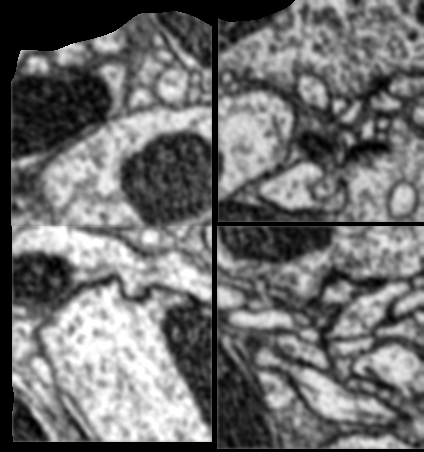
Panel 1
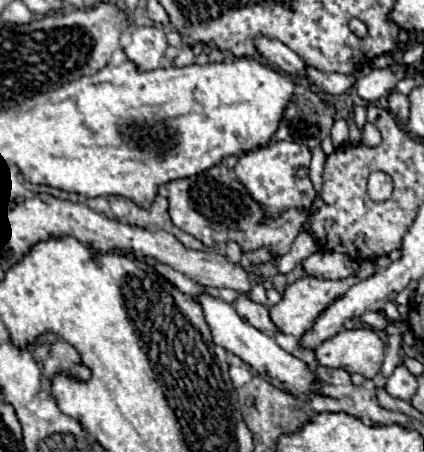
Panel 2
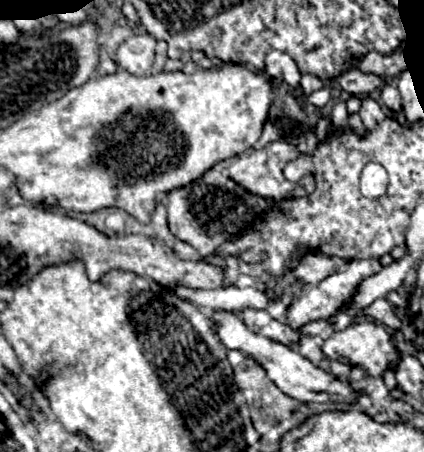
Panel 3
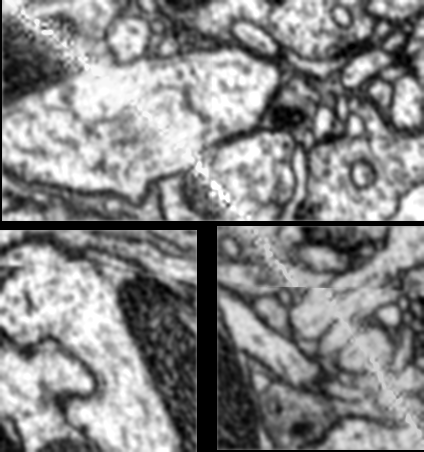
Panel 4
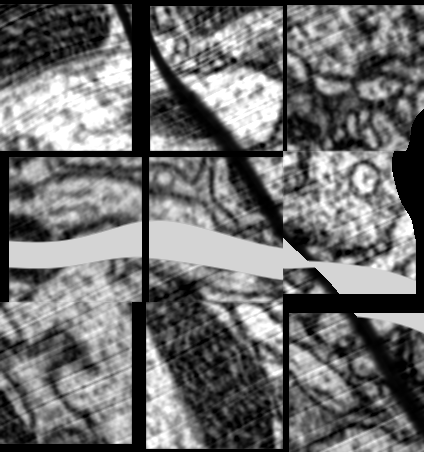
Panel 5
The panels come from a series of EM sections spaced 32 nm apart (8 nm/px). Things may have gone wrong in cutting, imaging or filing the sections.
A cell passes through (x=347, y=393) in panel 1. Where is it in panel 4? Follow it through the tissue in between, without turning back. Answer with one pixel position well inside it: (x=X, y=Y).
(x=283, y=358)

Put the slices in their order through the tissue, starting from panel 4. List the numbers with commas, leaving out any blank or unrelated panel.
4, 2, 5, 3, 1

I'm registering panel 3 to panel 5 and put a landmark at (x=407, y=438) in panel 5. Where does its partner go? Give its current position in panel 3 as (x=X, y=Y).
(x=384, y=420)

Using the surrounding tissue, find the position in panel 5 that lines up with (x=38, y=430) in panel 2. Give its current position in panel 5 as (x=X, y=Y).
(x=46, y=422)

